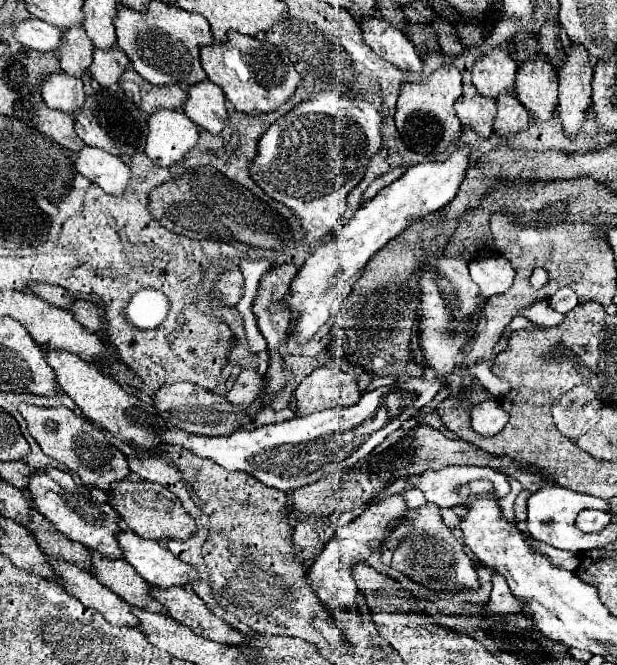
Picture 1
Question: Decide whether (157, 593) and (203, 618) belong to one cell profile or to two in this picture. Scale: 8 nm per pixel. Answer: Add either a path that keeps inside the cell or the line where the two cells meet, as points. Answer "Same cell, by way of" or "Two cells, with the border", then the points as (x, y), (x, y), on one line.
Same cell, by way of (183, 598)

